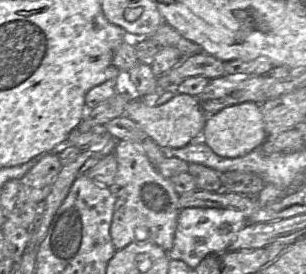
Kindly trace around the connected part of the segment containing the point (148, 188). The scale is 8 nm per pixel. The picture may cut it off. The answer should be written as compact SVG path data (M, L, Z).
M118 141L113 155L117 161L117 171L113 184L108 188L115 197L110 228L115 250L121 250L134 242L152 242L168 252L173 246L180 195L170 179L163 177L145 153L131 141Z

